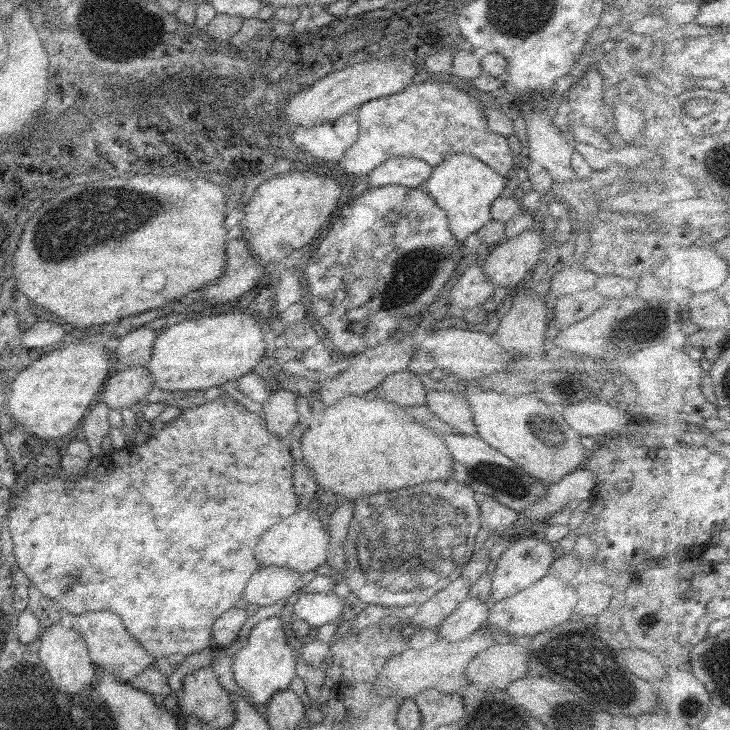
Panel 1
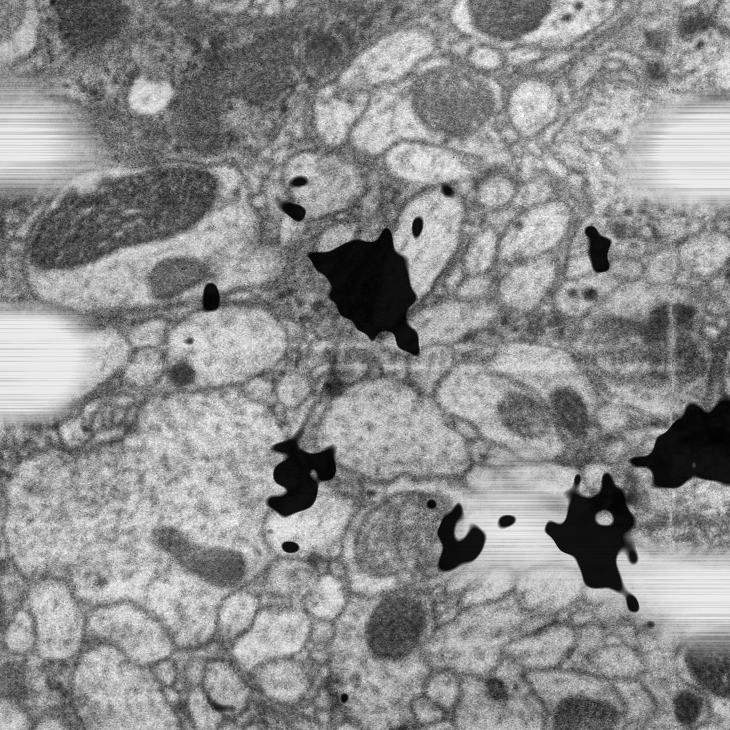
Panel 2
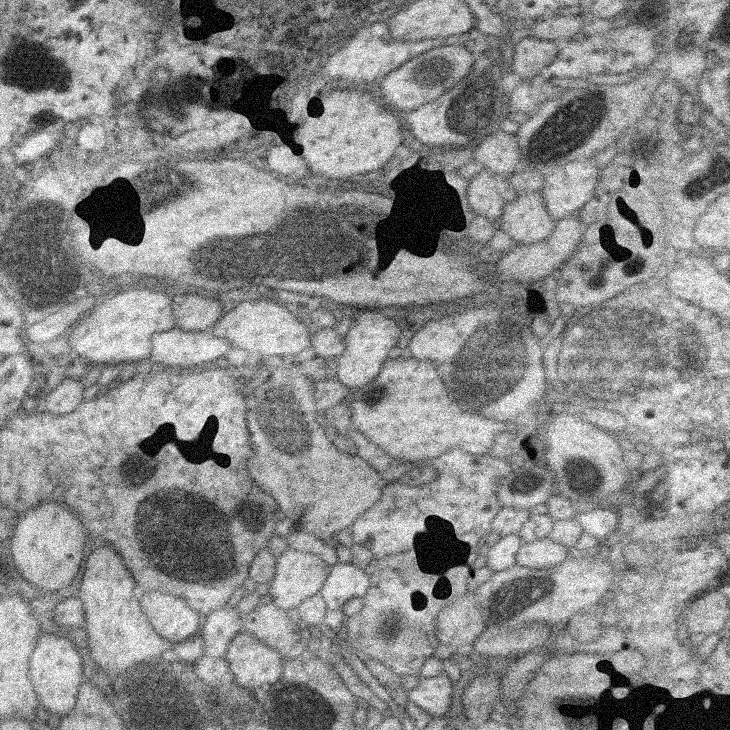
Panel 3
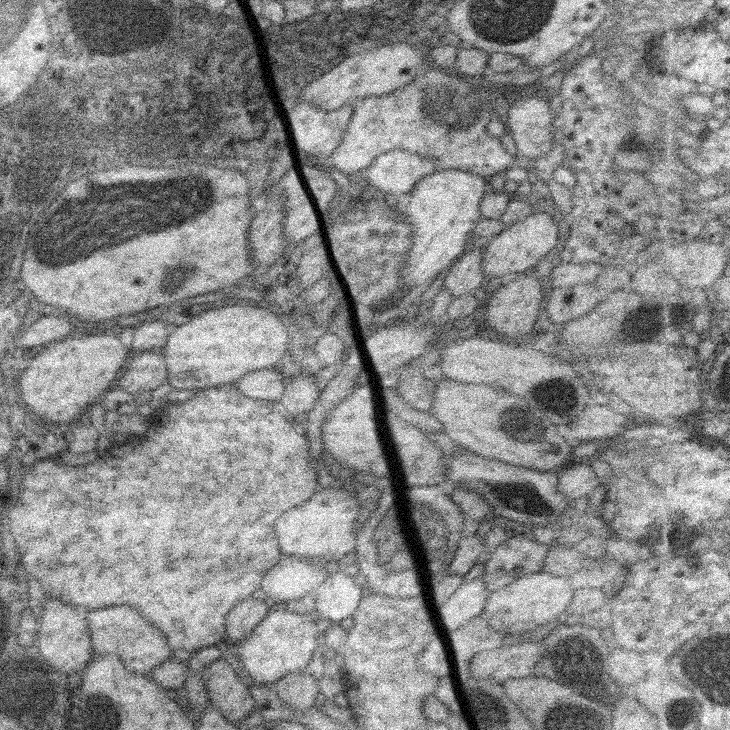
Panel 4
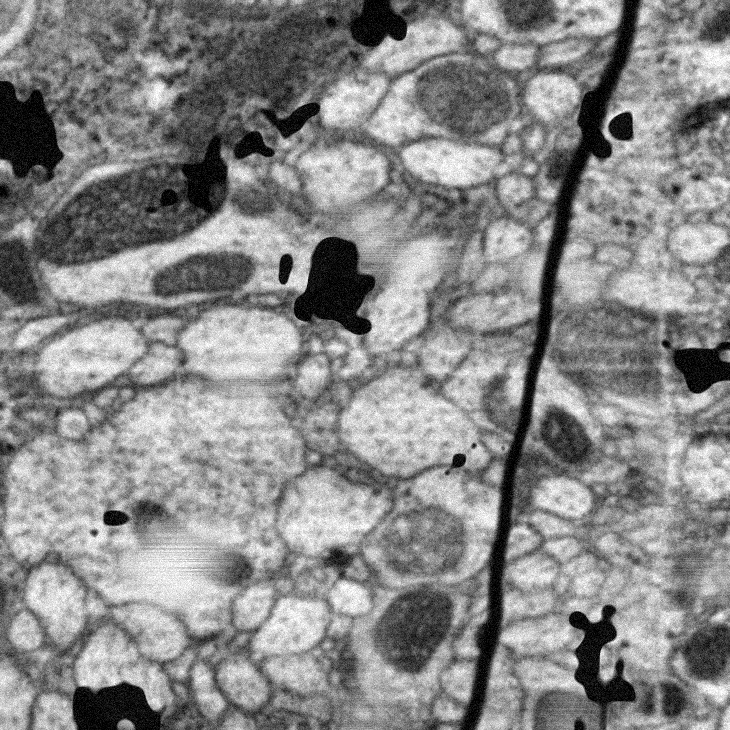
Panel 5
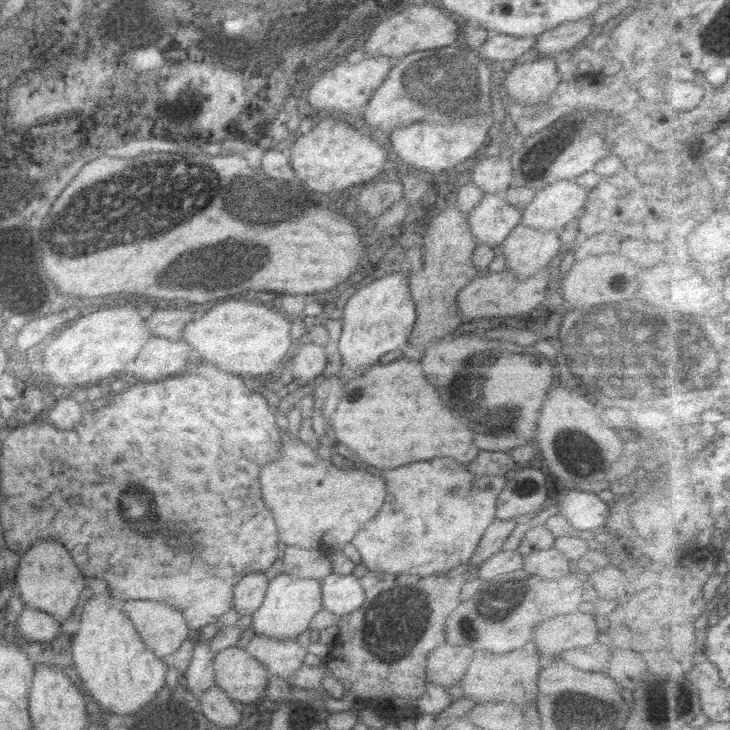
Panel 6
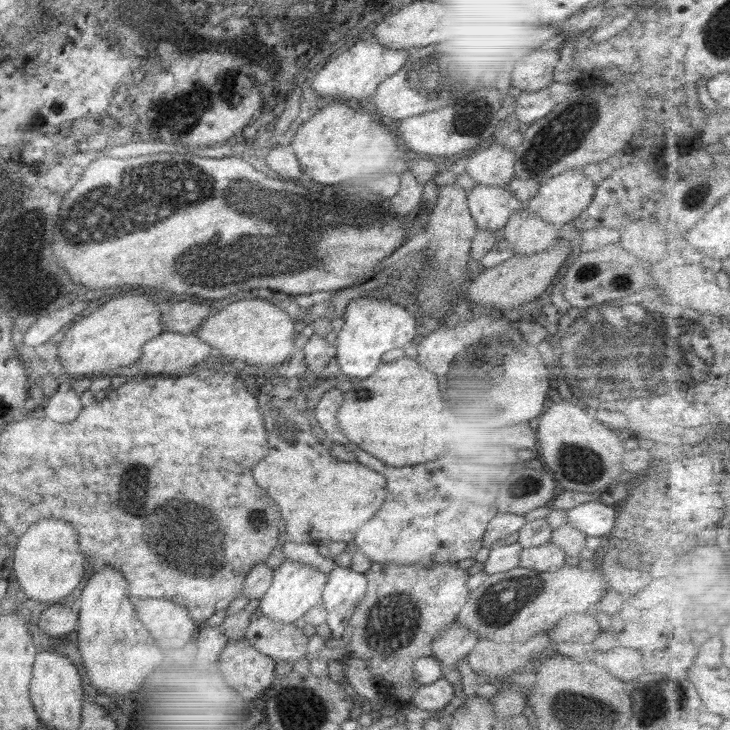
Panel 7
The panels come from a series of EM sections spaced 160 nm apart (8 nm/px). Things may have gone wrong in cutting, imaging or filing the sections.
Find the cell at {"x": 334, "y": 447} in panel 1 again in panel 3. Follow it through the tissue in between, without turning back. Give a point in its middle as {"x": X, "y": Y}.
{"x": 404, "y": 409}

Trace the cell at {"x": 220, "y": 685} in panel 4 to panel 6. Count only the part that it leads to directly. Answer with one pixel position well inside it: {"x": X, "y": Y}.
{"x": 237, "y": 674}

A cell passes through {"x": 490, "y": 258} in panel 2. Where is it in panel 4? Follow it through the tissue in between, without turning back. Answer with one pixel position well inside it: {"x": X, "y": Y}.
{"x": 463, "y": 278}

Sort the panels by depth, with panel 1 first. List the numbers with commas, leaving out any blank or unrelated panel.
1, 4, 2, 5, 6, 7, 3

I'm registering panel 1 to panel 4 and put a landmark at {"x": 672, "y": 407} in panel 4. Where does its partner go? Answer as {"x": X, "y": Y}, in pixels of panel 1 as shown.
{"x": 677, "y": 405}

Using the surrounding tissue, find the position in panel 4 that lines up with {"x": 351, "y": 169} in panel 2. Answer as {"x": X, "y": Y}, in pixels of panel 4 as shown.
{"x": 340, "y": 173}

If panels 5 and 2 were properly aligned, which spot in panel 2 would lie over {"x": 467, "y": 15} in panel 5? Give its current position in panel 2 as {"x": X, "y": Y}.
{"x": 450, "y": 11}

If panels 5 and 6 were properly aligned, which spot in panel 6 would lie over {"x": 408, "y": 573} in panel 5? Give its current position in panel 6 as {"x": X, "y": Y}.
{"x": 392, "y": 569}

